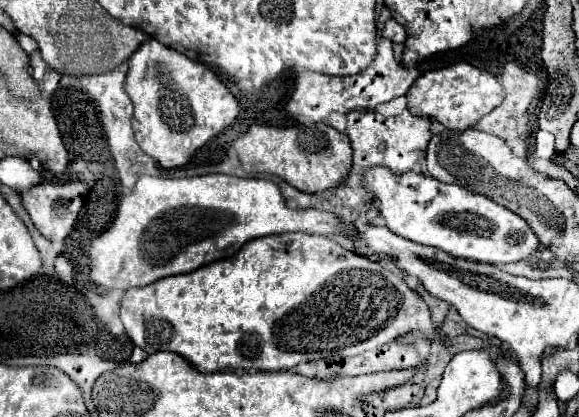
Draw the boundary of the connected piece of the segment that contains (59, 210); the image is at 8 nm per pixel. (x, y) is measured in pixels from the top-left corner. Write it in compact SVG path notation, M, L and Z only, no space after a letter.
M43 182L35 188L31 188L29 192L21 194L23 198L23 206L27 208L35 228L49 240L57 242L57 240L65 240L73 226L75 226L75 220L77 220L77 214L81 212L83 208L83 202L85 202L85 196L87 196L87 186L83 182L59 182L59 184L53 184L53 182Z

